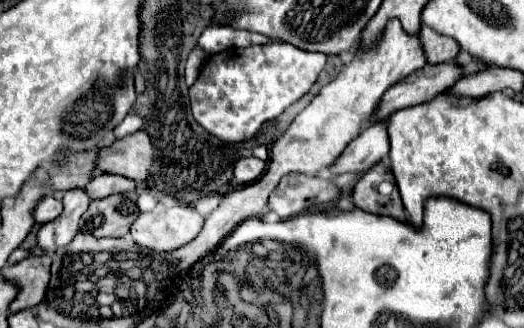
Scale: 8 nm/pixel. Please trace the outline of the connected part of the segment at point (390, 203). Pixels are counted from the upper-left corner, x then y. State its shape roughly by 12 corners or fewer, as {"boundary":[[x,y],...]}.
{"boundary":[[383,162],[353,188],[357,208],[407,220],[397,186],[383,196],[379,184],[393,178]]}

